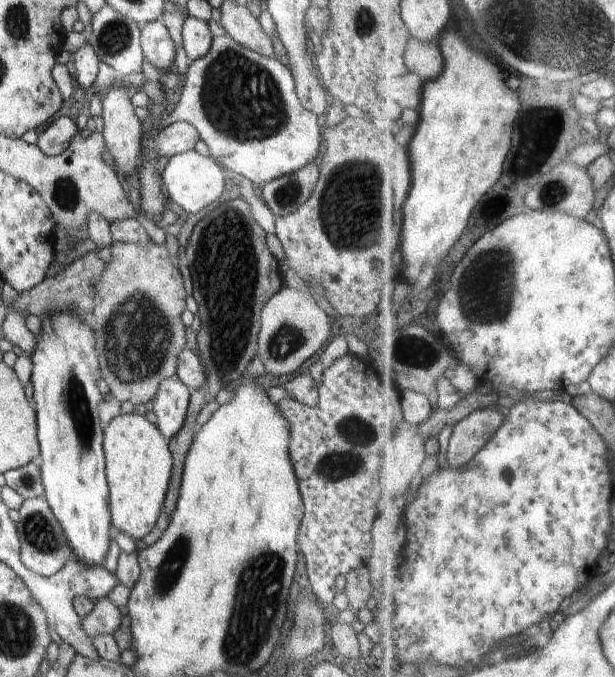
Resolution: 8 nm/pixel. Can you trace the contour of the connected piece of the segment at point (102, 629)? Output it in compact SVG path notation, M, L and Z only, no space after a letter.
M105 597L95 600L93 610L81 618L81 628L89 639L114 635L122 618L119 607L109 597Z

